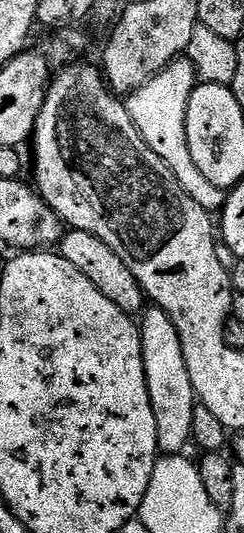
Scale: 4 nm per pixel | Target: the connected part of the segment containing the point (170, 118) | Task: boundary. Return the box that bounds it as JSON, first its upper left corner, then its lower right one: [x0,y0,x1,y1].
[125,59,227,211]

